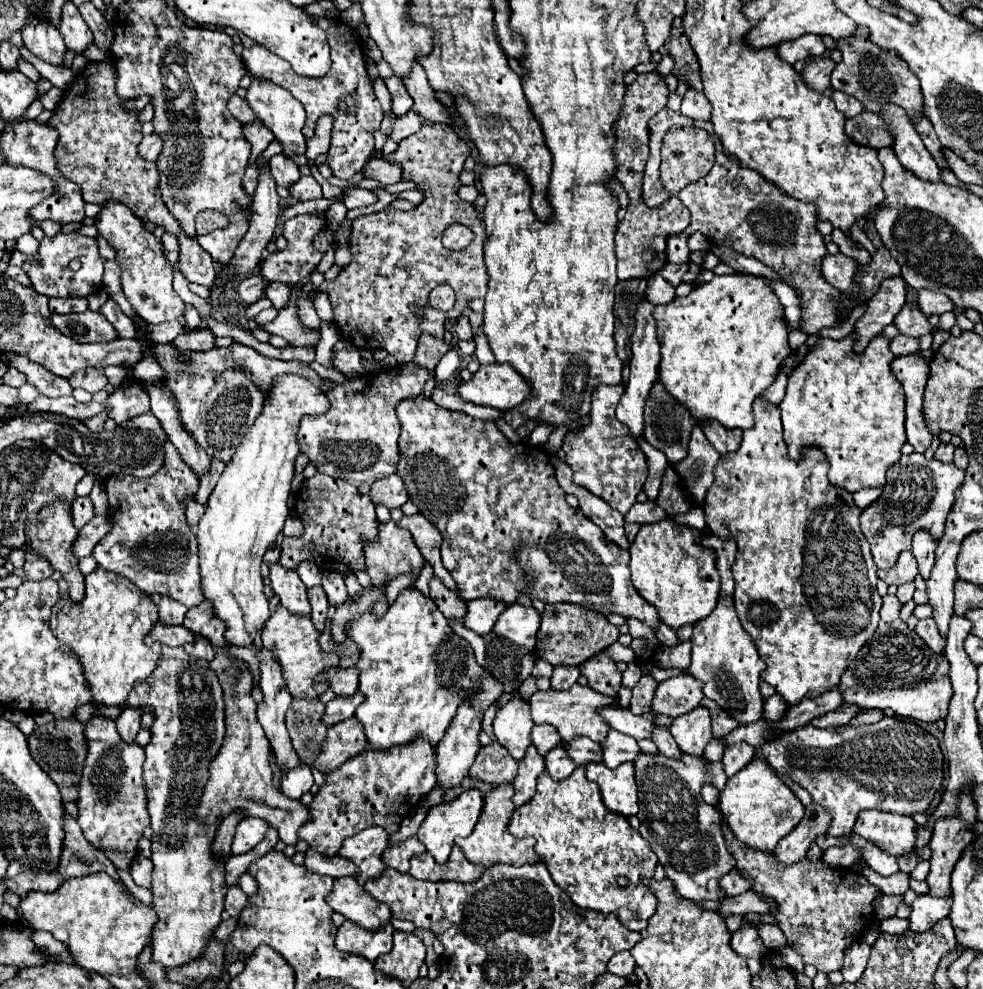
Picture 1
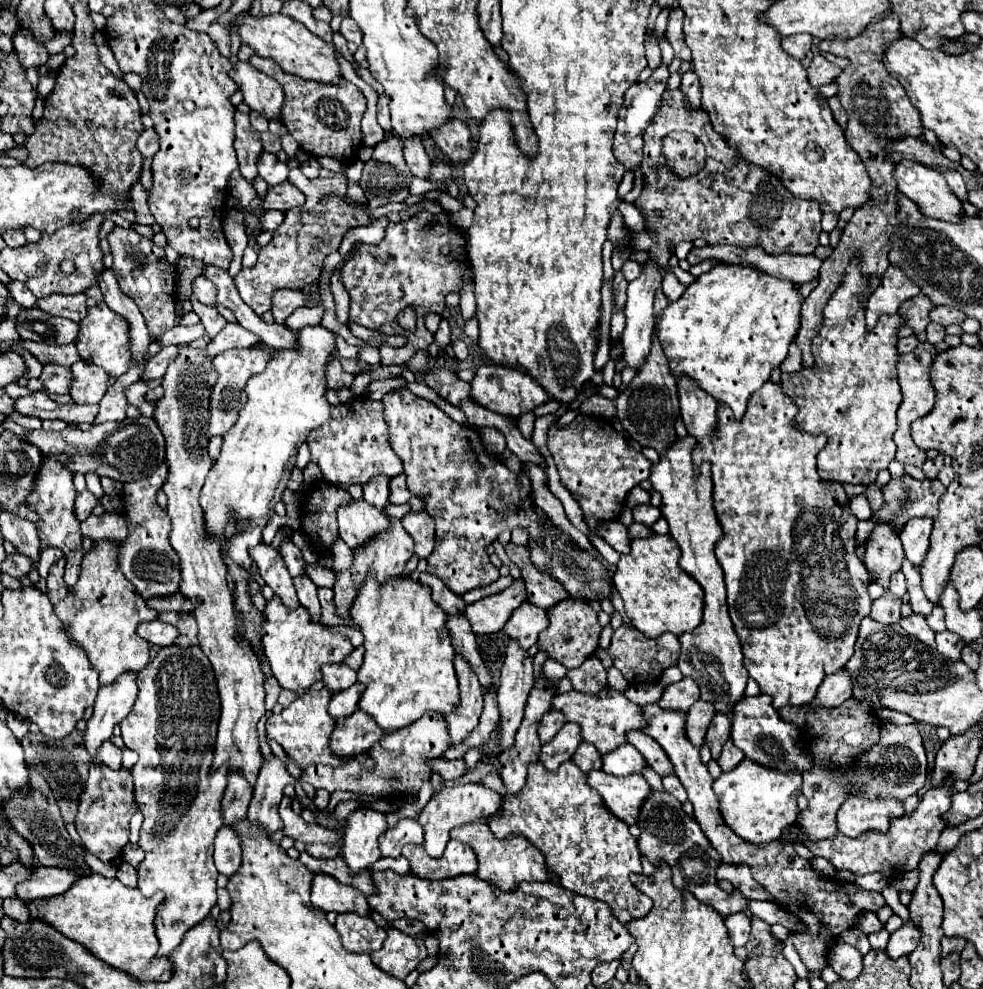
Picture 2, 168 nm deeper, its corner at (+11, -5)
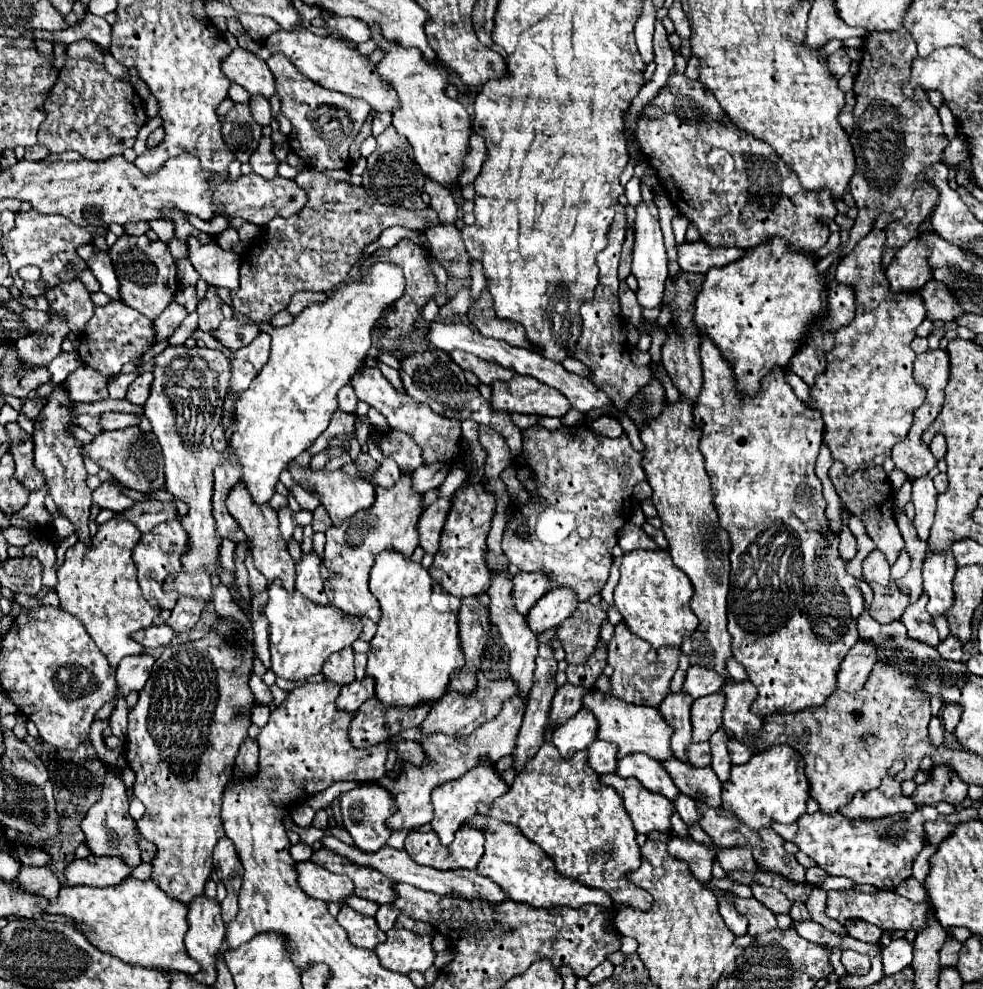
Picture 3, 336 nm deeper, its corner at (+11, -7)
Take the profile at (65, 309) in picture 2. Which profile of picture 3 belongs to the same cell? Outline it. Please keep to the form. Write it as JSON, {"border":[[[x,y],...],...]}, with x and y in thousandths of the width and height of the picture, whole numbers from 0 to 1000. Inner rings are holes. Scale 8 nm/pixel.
{"border":[[[80,282],[50,292],[46,296],[46,302],[50,304],[52,314],[56,319],[62,319],[74,337],[82,337],[97,314],[93,298]]]}

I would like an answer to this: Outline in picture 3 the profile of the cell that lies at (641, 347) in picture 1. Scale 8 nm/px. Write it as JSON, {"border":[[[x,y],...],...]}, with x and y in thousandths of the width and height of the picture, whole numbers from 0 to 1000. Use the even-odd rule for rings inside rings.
{"border":[[[652,203],[648,209],[648,221],[646,221],[646,252],[644,252],[644,272],[642,276],[648,280],[650,292],[648,292],[648,304],[652,312],[666,312],[672,310],[674,298],[677,298],[677,284],[681,280],[679,276],[679,256],[674,250],[674,236],[670,230],[670,217],[666,205]]]}

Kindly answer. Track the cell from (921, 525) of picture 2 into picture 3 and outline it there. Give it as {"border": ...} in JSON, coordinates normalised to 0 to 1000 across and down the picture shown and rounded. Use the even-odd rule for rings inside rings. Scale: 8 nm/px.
{"border":[[[947,482],[931,484],[929,486],[929,509],[931,509],[929,531],[937,547],[943,547],[945,543],[945,535],[951,525],[951,507],[953,507],[953,496],[949,492]]]}

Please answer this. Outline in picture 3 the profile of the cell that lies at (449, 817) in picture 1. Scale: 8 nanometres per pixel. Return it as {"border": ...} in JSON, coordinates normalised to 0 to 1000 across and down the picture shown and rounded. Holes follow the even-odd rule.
{"border":[[[497,771],[495,774],[485,774],[481,776],[477,782],[473,782],[471,786],[463,788],[463,790],[455,790],[447,796],[440,798],[438,802],[438,812],[440,812],[440,818],[443,818],[443,826],[438,830],[438,836],[440,840],[445,842],[447,846],[447,852],[451,856],[455,856],[459,850],[461,850],[461,844],[463,840],[469,836],[469,832],[475,828],[475,826],[481,826],[483,824],[483,816],[485,812],[493,812],[493,814],[499,814],[506,806],[514,804],[516,802],[516,794],[512,792],[512,788],[506,784],[504,776],[499,776]]]}

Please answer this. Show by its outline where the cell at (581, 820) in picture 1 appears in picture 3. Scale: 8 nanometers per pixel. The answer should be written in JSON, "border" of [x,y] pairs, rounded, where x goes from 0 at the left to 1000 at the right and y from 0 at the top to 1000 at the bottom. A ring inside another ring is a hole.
{"border":[[[556,749],[556,753],[550,755],[550,761],[538,767],[538,774],[534,774],[534,778],[524,786],[518,800],[502,810],[502,816],[495,818],[491,824],[528,836],[538,850],[546,852],[565,871],[565,879],[569,885],[585,889],[601,899],[620,903],[624,915],[628,917],[638,915],[650,921],[660,921],[664,917],[664,907],[638,889],[642,881],[650,879],[652,871],[650,854],[646,850],[648,842],[644,834],[640,834],[640,824],[636,822],[636,818],[632,818],[632,808],[628,806],[628,802],[624,802],[624,798],[620,798],[617,794],[611,794],[607,786],[609,784],[605,784],[603,778],[595,774],[595,759],[585,761],[579,769],[575,769],[573,765],[567,765],[567,757],[563,757],[563,753],[558,753]]]}

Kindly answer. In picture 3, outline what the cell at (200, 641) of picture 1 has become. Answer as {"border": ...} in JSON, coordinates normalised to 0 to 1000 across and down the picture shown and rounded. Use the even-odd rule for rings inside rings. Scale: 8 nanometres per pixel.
{"border":[[[182,604],[170,630],[176,634],[178,640],[192,640],[198,634],[198,630],[202,628],[207,614],[209,614],[207,608],[200,608],[196,604]]]}

